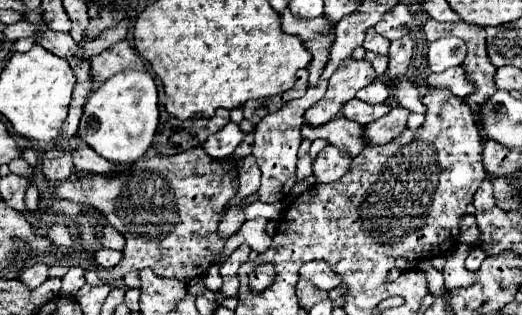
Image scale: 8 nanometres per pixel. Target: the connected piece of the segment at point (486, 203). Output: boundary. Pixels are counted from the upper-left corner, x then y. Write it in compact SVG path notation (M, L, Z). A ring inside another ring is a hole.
M484 179L484 183L478 187L478 191L474 195L474 207L476 209L492 209L494 207L494 195L492 195L490 179Z

